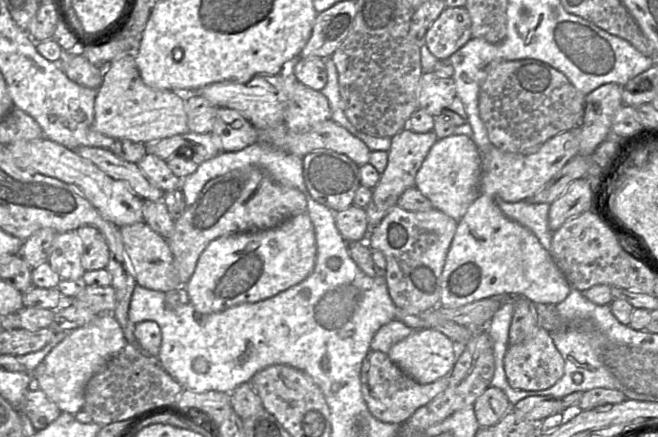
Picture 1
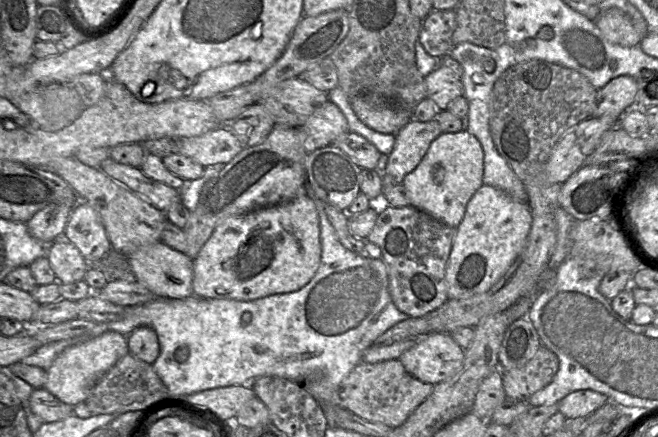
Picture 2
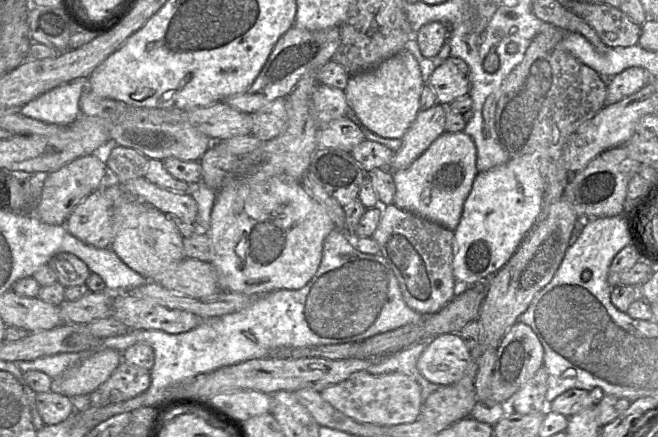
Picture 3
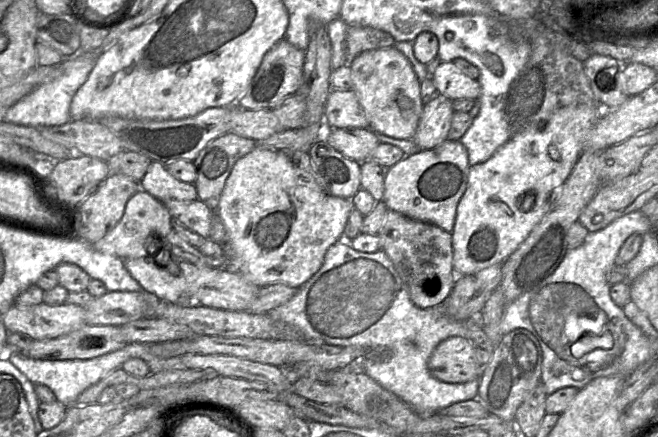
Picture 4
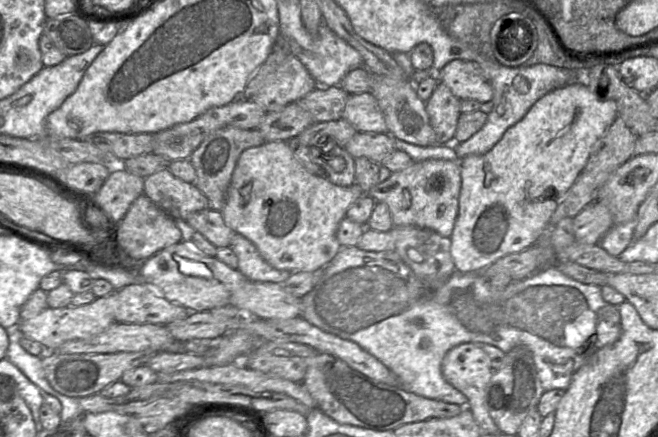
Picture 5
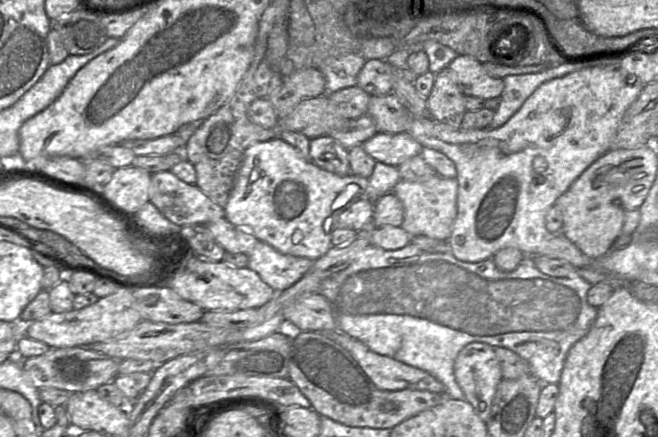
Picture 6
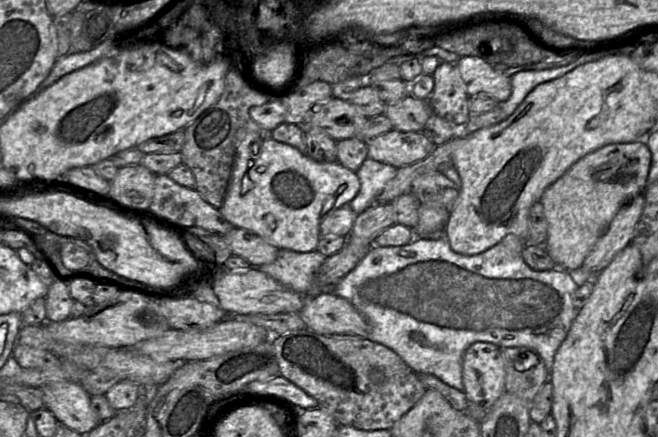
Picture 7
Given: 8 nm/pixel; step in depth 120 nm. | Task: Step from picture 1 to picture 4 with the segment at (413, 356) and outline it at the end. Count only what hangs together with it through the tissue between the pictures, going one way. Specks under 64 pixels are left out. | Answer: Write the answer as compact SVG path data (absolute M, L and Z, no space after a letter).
M461 336L449 337L437 345L427 367L434 378L446 383L464 383L482 374L471 341Z

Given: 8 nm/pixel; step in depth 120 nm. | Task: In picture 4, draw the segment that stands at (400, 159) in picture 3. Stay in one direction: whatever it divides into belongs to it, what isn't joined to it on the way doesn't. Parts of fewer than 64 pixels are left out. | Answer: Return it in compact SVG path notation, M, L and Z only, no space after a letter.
M439 93L424 105L413 138L419 150L432 149L448 139L453 113L452 100Z

